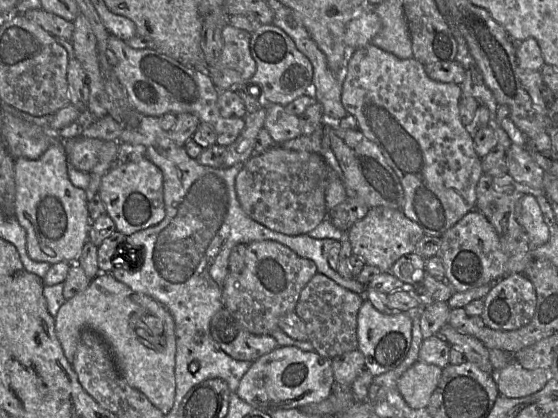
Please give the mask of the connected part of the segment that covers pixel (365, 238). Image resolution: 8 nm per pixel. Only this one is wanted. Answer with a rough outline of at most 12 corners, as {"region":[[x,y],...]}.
{"region":[[370,208],[345,233],[353,254],[390,272],[422,228],[400,209]]}

